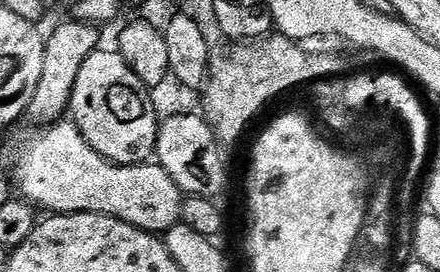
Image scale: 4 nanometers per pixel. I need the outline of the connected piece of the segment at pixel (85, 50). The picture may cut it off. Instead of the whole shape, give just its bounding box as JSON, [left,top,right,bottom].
[26,20,100,124]

